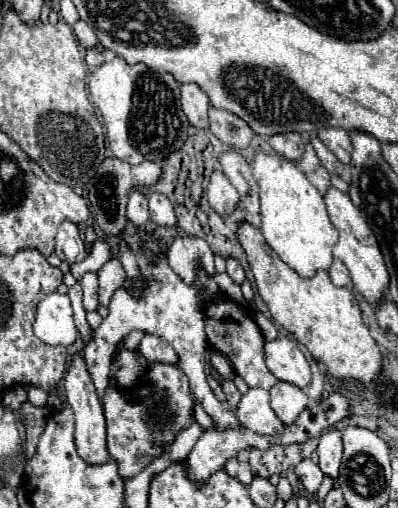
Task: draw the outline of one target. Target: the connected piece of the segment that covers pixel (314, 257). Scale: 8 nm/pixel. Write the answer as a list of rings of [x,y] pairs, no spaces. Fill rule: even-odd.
[[[258,153],[252,161],[252,173],[260,187],[262,235],[278,257],[300,277],[314,277],[318,271],[332,265],[332,247],[338,241],[338,231],[328,219],[324,197],[304,177],[296,163],[282,155]]]

